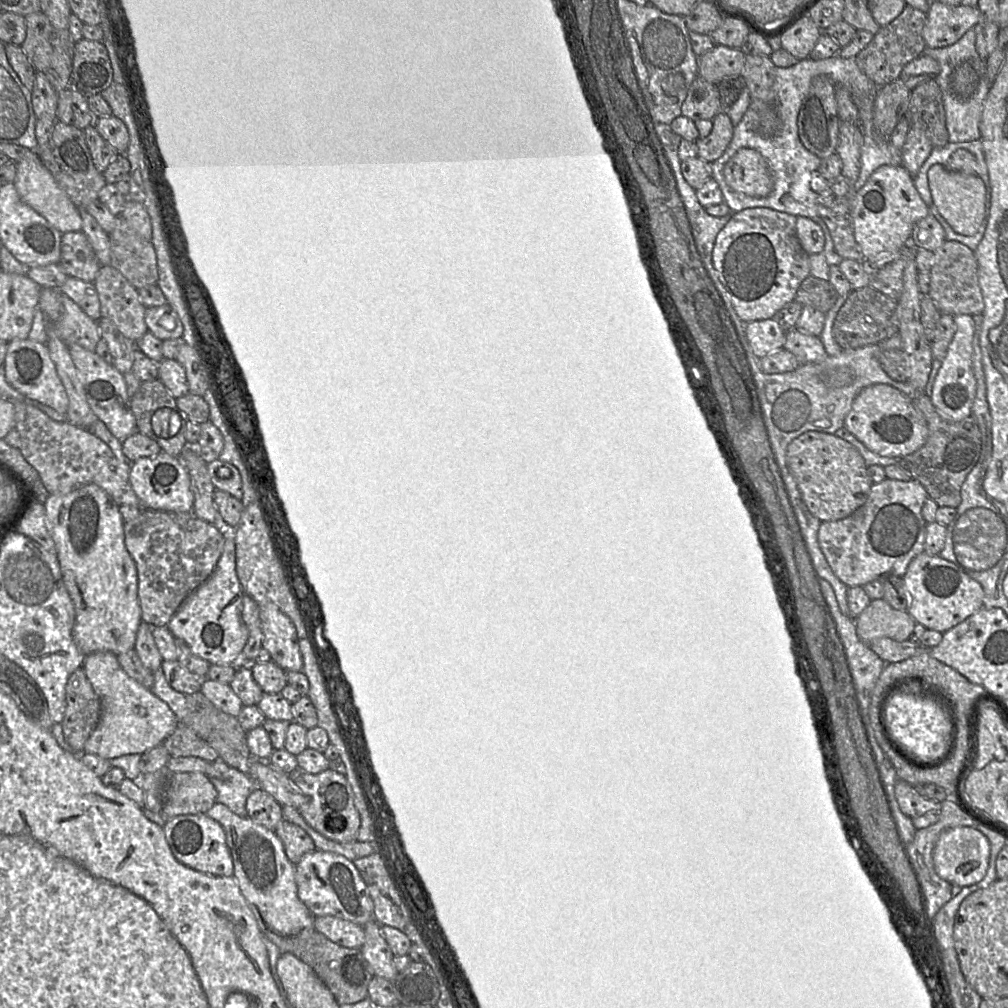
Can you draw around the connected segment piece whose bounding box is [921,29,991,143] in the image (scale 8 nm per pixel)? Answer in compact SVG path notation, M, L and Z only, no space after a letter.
M970 29L953 45L942 48L926 47L921 54L930 56L939 64L940 71L935 81L942 92L946 127L951 143L971 142L981 138L979 122L991 81L987 75L987 60L980 57L975 43L976 33Z

